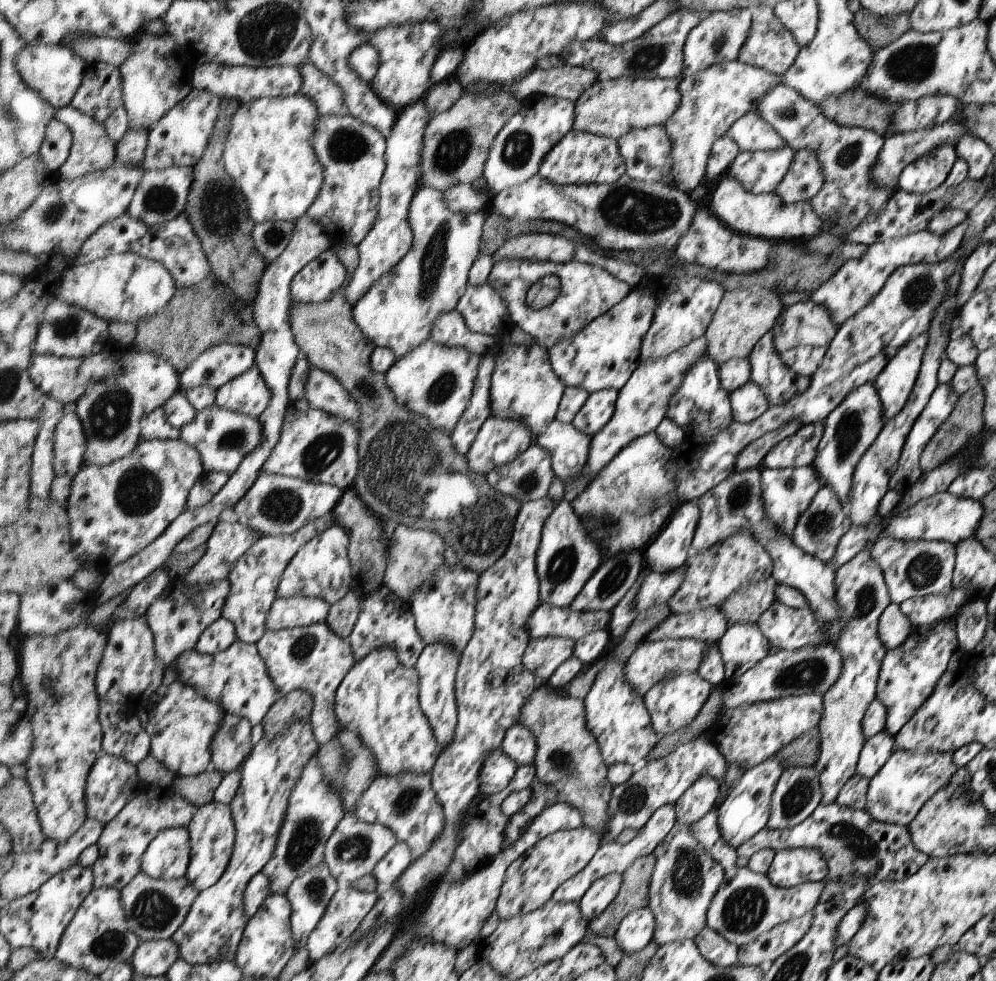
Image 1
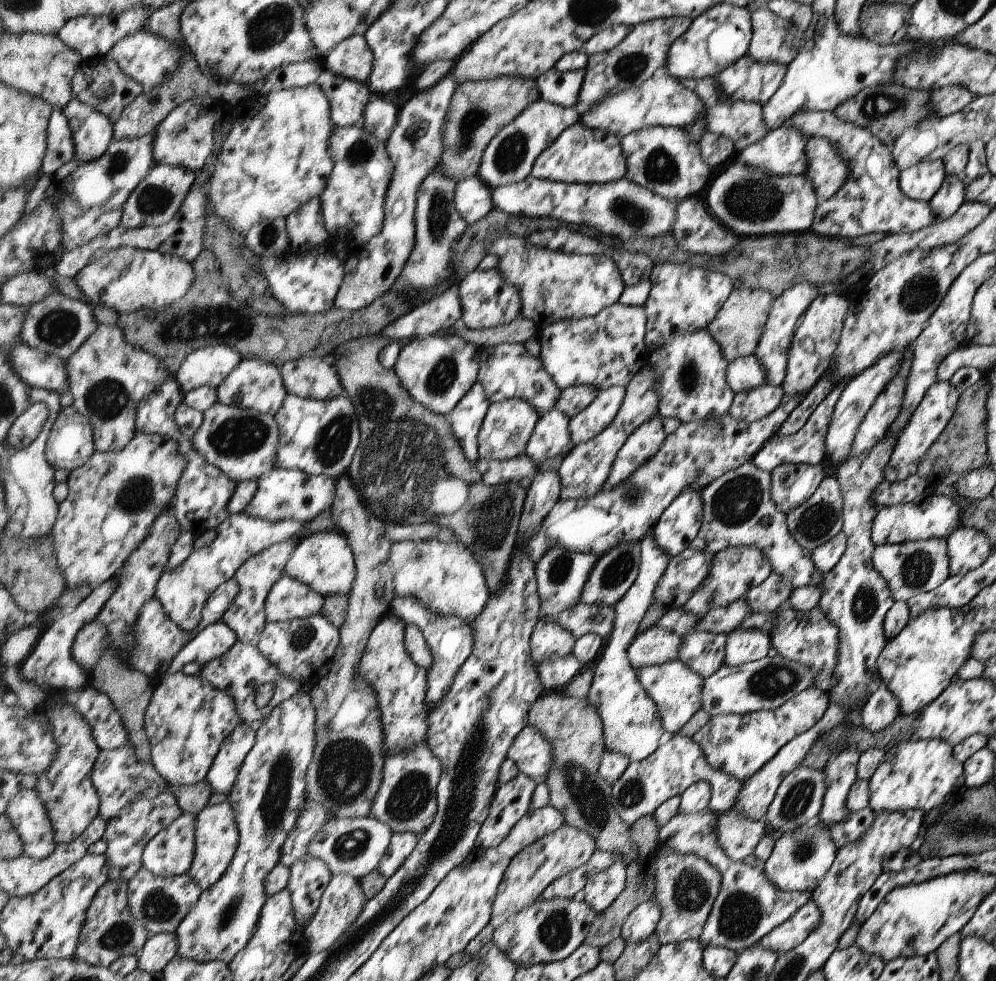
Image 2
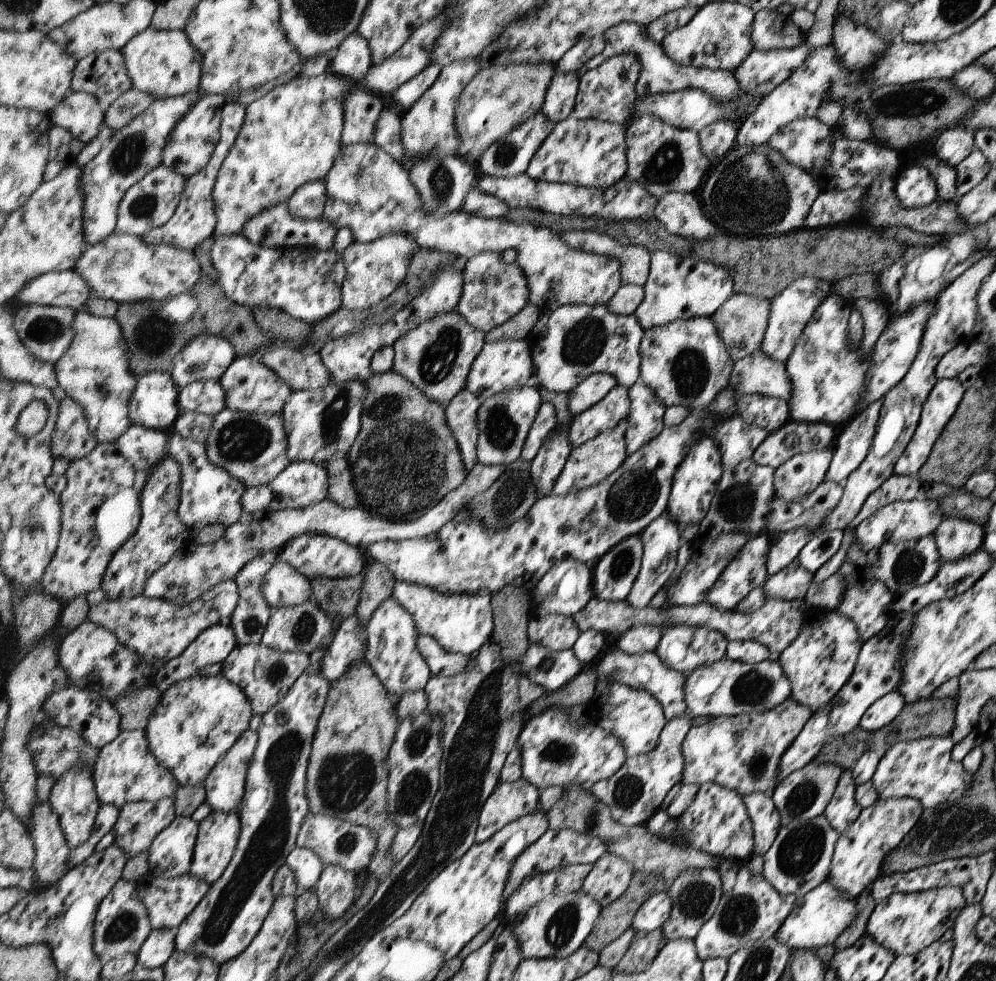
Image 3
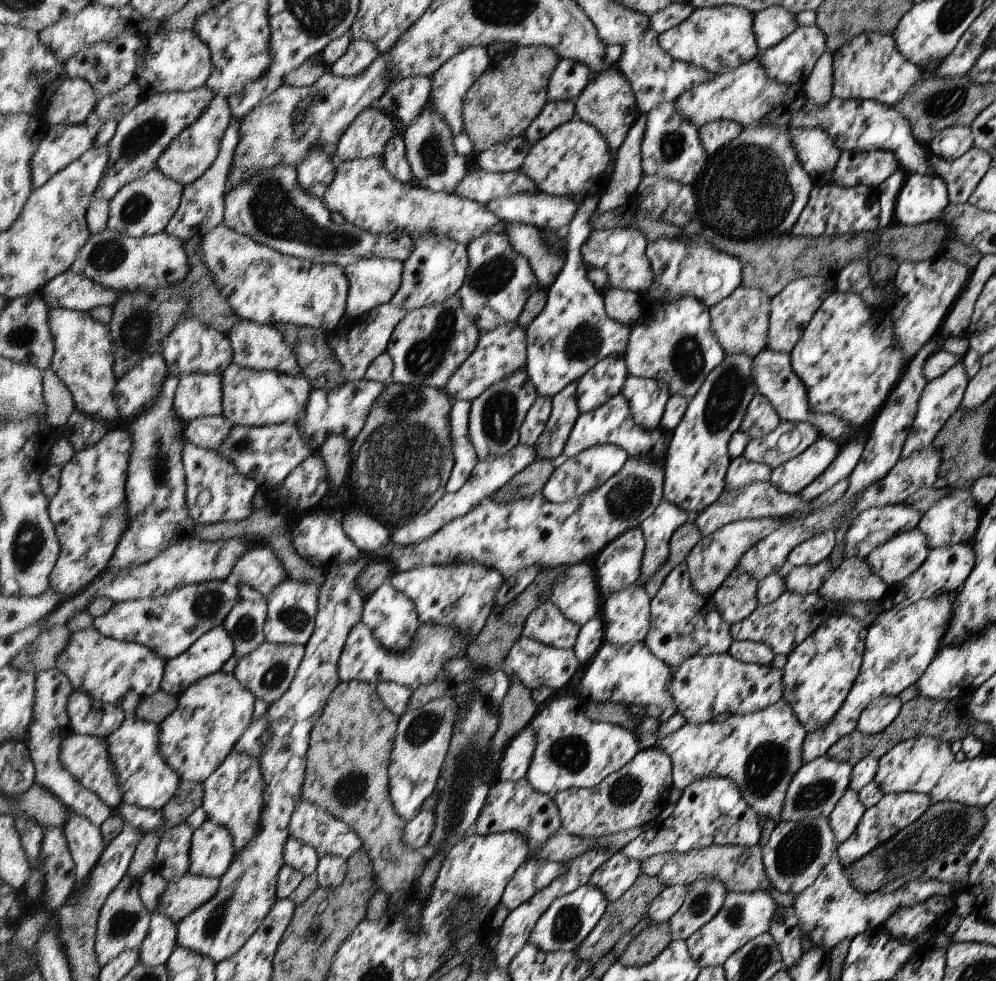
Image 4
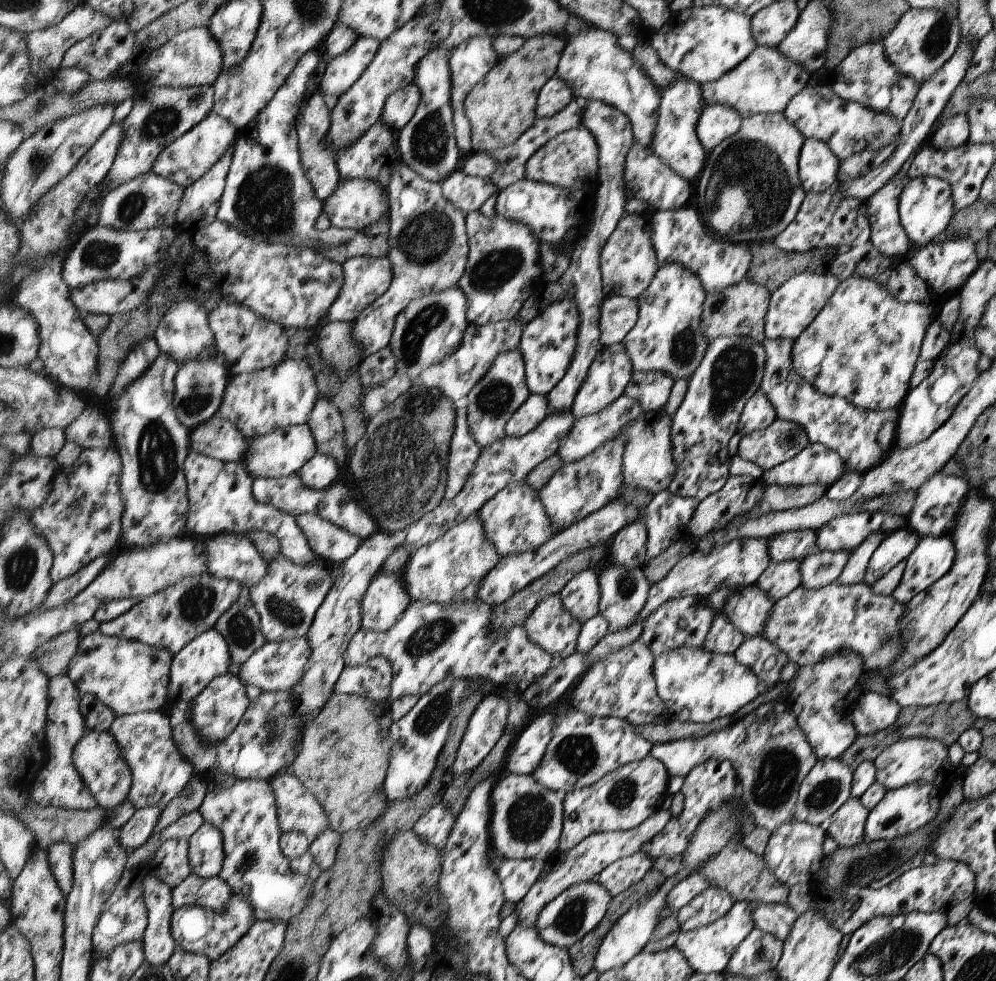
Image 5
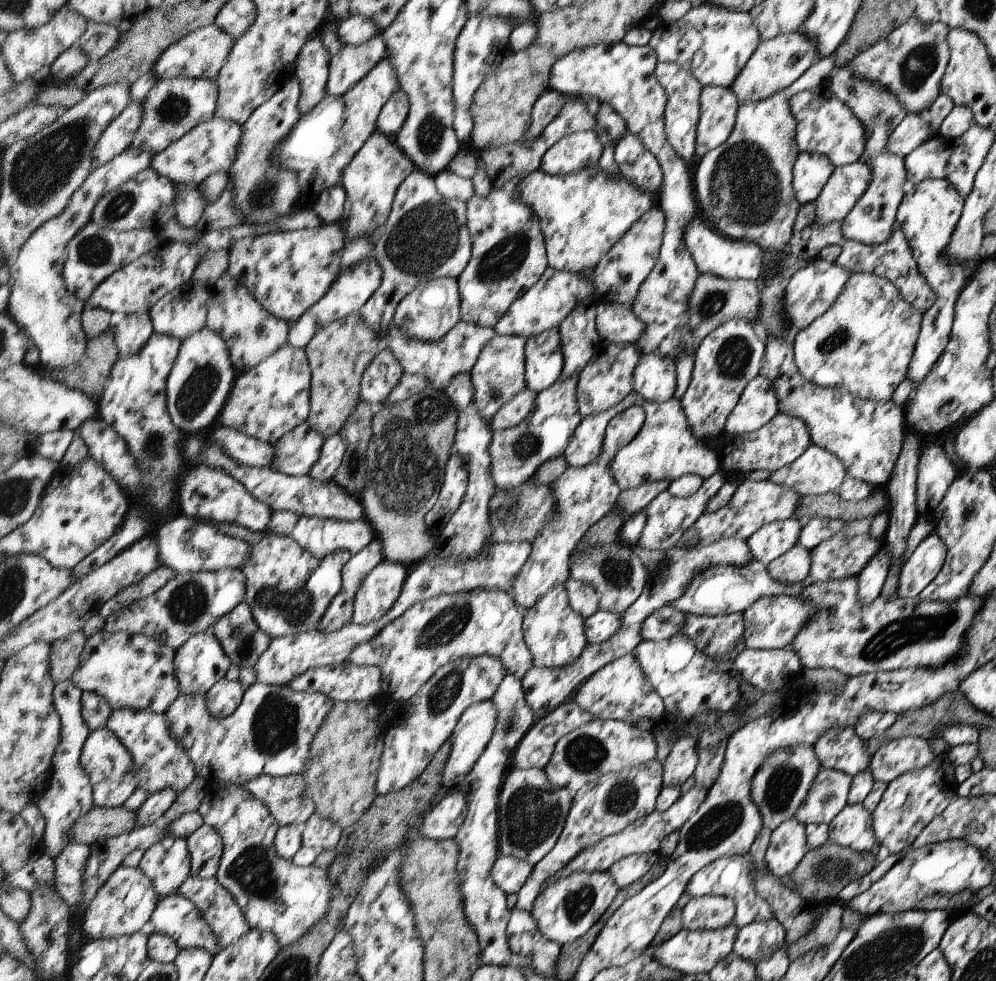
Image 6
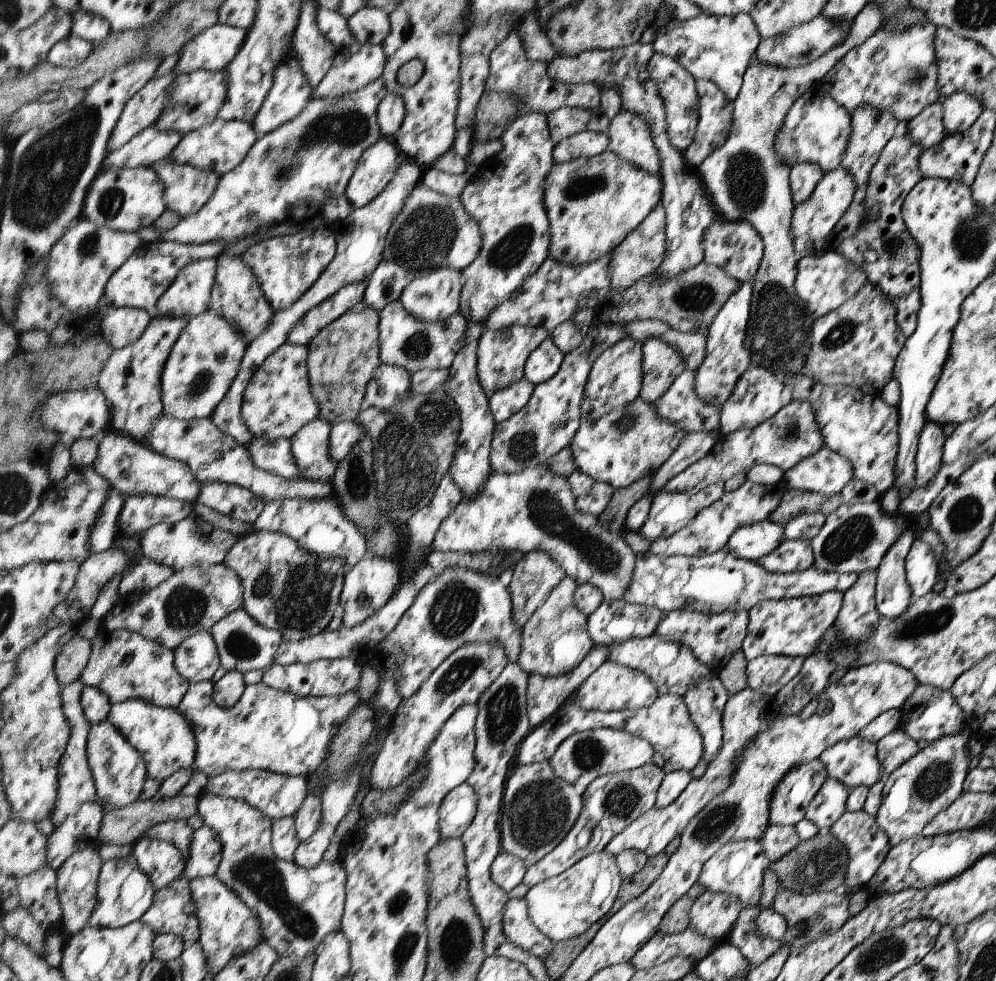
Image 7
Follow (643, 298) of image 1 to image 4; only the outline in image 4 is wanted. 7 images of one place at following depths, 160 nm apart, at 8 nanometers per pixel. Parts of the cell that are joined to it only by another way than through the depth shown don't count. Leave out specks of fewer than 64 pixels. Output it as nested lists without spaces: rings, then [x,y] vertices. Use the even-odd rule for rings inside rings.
[[[594,191],[585,198],[585,202],[577,208],[577,213],[570,221],[564,238],[568,256],[564,261],[555,281],[548,286],[547,301],[542,312],[534,318],[532,324],[527,326],[528,352],[525,370],[529,373],[529,379],[533,381],[537,394],[553,398],[564,391],[569,384],[576,383],[581,376],[586,375],[591,369],[597,366],[599,361],[606,357],[624,357],[630,344],[631,326],[623,325],[621,322],[613,321],[605,311],[604,294],[598,292],[596,286],[589,281],[585,264],[581,255],[581,246],[585,243],[591,229],[588,226],[588,219],[591,212],[596,210],[596,204],[600,197],[600,191]]]

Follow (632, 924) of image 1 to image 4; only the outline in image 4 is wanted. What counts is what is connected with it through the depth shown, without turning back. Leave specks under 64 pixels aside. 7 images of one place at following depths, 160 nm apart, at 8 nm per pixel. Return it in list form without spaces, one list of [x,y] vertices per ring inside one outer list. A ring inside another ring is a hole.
[[[672,885],[666,887],[657,896],[652,903],[649,904],[647,916],[650,924],[668,923],[678,911],[681,910],[682,903],[687,891],[686,885]]]

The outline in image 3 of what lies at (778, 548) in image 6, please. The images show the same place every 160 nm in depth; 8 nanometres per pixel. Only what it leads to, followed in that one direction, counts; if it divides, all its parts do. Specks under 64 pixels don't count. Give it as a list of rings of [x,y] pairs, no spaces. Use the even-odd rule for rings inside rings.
[[[838,529],[812,537],[800,550],[796,560],[810,574],[815,574],[838,553],[842,547],[842,538],[843,530]]]

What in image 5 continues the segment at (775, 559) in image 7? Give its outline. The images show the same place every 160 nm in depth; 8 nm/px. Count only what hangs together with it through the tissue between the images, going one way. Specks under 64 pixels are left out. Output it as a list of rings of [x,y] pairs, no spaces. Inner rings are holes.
[[[791,560],[784,563],[770,561],[759,576],[757,585],[774,601],[789,595],[801,584],[800,561]]]

